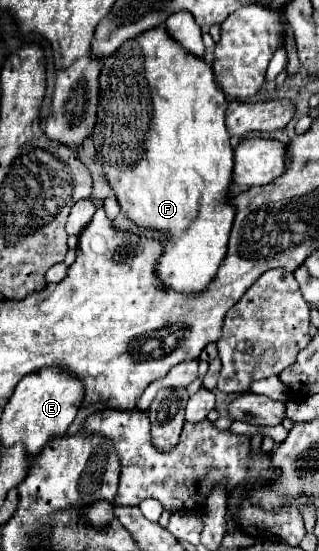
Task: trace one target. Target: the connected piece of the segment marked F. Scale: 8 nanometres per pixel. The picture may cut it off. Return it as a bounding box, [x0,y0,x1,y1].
[93,25,235,295]

